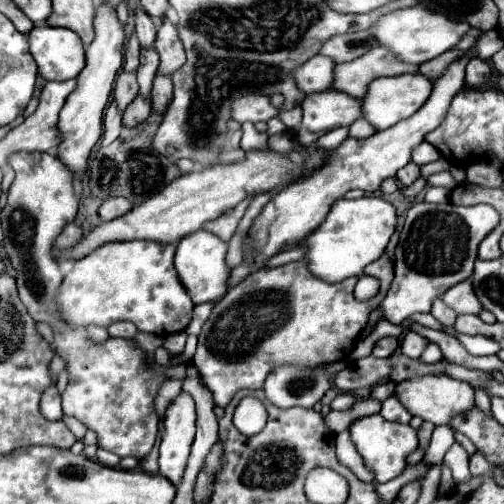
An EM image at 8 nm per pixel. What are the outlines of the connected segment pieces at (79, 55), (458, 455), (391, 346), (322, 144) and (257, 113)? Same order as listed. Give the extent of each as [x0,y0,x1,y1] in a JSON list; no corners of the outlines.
[[29,27,85,81],[443,443,471,483],[373,337,399,357],[316,127,348,151],[231,95,279,123]]

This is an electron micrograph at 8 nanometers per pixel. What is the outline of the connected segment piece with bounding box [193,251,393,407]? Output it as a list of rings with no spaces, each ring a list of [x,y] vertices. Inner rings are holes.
[[[385,251],[379,261],[365,267],[365,275],[381,283],[379,293],[365,301],[353,295],[359,277],[327,283],[311,275],[305,261],[273,269],[255,269],[239,285],[231,287],[205,321],[193,357],[201,383],[213,393],[213,403],[227,407],[239,389],[261,389],[267,373],[281,363],[315,367],[347,359],[369,321],[369,313],[379,307],[389,289],[393,279],[393,257]]]

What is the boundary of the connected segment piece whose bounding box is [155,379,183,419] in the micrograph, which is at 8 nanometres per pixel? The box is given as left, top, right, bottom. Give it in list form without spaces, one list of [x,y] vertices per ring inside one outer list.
[[[168,379],[161,385],[157,397],[155,398],[155,410],[160,419],[163,418],[169,403],[182,391],[182,382],[183,380],[171,381]]]

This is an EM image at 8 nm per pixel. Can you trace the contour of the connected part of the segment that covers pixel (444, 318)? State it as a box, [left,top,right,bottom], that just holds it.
[431,299,457,327]

